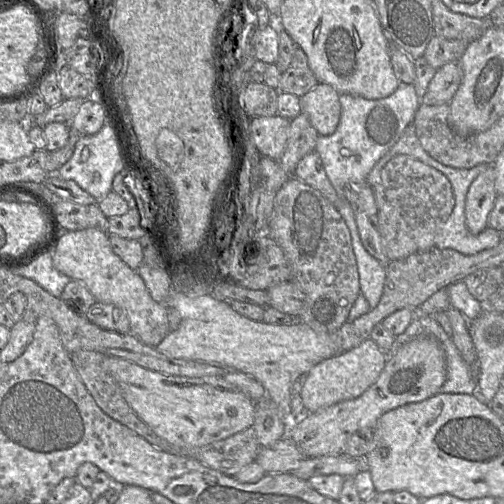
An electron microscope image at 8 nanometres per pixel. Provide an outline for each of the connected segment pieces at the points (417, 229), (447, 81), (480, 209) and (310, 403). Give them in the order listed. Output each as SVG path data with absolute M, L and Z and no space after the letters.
M399 154L392 157L382 168L380 180L373 190L377 204L379 233L384 252L390 261L435 247L436 229L448 219L455 205L451 183L444 174L408 155Z
M459 61L450 62L437 69L429 83L422 103L429 105L449 103L462 81Z
M488 165L471 183L465 202L465 223L471 234L479 234L488 227L488 216L494 206L495 171Z
M370 338L358 346L315 365L302 385L300 396L307 413L314 413L336 403L359 397L374 384L382 372L388 356Z

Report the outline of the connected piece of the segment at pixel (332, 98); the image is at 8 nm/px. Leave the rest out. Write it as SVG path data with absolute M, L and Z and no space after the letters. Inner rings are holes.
M320 82L300 97L301 112L319 135L328 136L335 132L341 115L339 97L335 88Z

